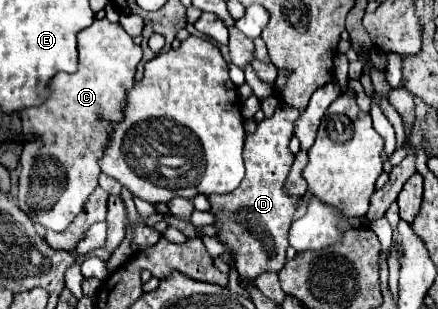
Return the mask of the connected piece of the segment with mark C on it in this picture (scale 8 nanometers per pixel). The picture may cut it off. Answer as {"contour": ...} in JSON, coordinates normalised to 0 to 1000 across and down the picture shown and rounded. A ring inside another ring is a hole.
{"contour":[[[242,58],[178,110],[183,220],[169,239],[128,239],[119,311],[87,350],[46,362],[50,421],[82,434],[50,485],[50,557],[41,602],[41,673],[110,744],[151,738],[192,673],[196,641],[224,602],[224,505],[242,466],[251,408],[279,388],[288,291],[306,272],[306,233],[324,194],[324,155],[272,74]]]}

